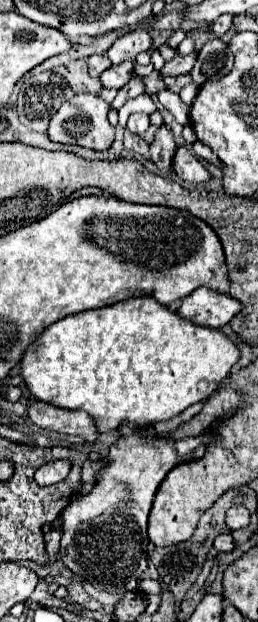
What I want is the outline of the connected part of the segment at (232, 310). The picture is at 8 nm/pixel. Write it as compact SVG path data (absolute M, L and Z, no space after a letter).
M197 288L187 298L181 300L181 304L175 312L185 320L195 322L197 326L221 328L239 310L241 310L241 304L235 298L231 298L229 294L215 292L209 288Z

